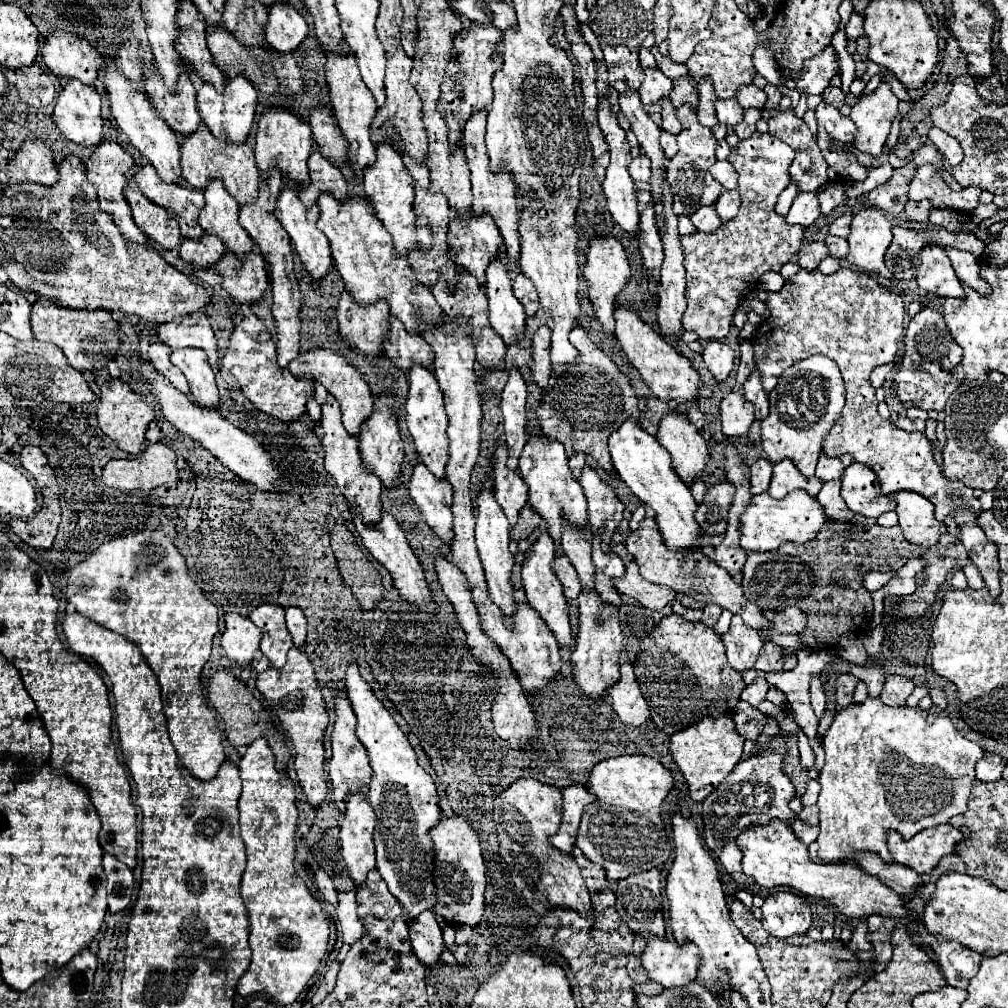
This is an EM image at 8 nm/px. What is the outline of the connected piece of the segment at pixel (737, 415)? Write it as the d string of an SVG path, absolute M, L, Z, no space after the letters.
M731 392L721 400L721 424L725 436L741 436L755 420L753 406L739 392Z

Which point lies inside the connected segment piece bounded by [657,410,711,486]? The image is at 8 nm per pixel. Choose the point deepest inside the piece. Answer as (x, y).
(687, 448)

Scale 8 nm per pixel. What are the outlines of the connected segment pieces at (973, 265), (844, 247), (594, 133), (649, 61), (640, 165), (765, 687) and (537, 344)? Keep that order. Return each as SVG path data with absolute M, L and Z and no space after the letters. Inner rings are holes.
M949 246L945 250L947 250L947 256L949 256L949 260L951 260L951 264L963 284L977 290L981 296L991 294L991 286L981 278L981 264L979 264L977 256L949 248Z
M827 236L827 238L825 238L825 244L829 246L829 254L831 254L833 258L837 258L837 260L843 260L845 254L849 252L849 244L847 244L847 240L843 240L843 238Z
M595 118L589 120L587 124L591 126L589 128L589 140L591 140L591 148L593 148L593 158L599 158L605 152L609 152L607 142L605 142L605 136L603 136L603 132L601 132L601 128L599 128L599 124L597 124Z
M649 32L649 36L641 44L641 50L639 50L639 64L641 64L641 68L655 66L655 58L651 54L651 46L655 46L655 34L653 32Z
M645 154L633 158L631 164L629 164L629 174L635 182L649 182L649 178L651 178L651 160Z
M757 678L753 684L749 684L749 686L741 692L741 700L747 702L747 704L759 706L759 704L765 700L767 692L769 692L769 684L767 684L763 678Z
M539 326L537 332L533 334L531 342L533 342L533 362L531 362L531 374L533 380L541 386L547 388L549 376L551 376L551 366L549 366L549 338L551 338L551 330L549 326Z

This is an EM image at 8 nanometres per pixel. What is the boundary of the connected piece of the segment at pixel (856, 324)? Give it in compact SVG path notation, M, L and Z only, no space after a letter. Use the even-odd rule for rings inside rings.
M841 268L835 274L821 274L819 270L799 270L785 280L779 292L767 296L769 318L757 328L751 342L755 344L755 362L761 370L765 392L771 392L779 374L793 362L809 358L811 354L823 354L837 362L847 390L847 402L835 428L823 442L827 456L851 454L855 462L863 462L875 470L881 482L883 494L911 490L935 506L937 520L951 516L957 524L975 522L981 514L981 502L973 496L973 488L961 480L949 480L943 476L941 466L933 456L933 446L921 432L905 432L891 420L883 420L877 412L875 388L869 382L869 374L875 366L895 360L897 342L903 334L903 300L897 292L891 292L879 282L859 270Z

